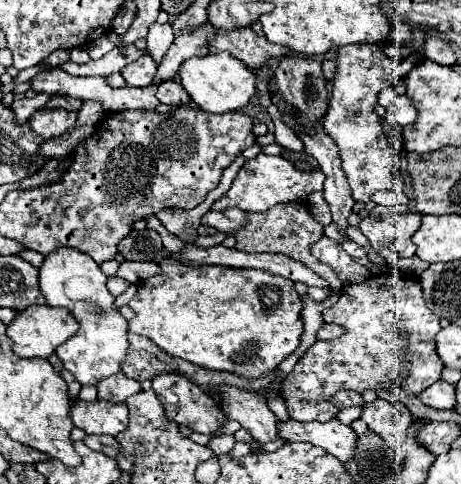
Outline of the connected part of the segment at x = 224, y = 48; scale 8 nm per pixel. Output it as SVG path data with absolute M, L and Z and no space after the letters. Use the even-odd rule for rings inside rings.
M241 26L235 30L223 30L215 28L215 38L207 42L209 54L217 52L229 52L241 62L245 62L251 70L257 70L269 60L285 56L289 50L283 46L275 46L273 42L267 42L267 38L255 34L249 26Z

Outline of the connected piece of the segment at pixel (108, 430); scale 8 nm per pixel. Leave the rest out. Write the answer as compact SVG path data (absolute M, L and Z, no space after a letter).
M73 400L71 402L71 420L77 428L87 434L109 434L117 436L127 428L129 410L123 402L107 402L107 400Z

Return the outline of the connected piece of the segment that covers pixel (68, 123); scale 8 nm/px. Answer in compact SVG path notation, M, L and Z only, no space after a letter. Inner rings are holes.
M37 110L29 118L29 122L31 122L31 128L39 136L57 138L57 136L61 136L63 132L67 132L75 124L75 118L77 118L77 114L71 114L67 110L51 110L51 112Z

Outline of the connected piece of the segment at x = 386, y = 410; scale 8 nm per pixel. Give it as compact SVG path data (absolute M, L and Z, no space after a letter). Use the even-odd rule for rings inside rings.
M377 398L371 406L367 406L361 418L389 448L403 440L403 434L407 434L407 426L411 424L411 414L403 404L393 404L383 398Z

